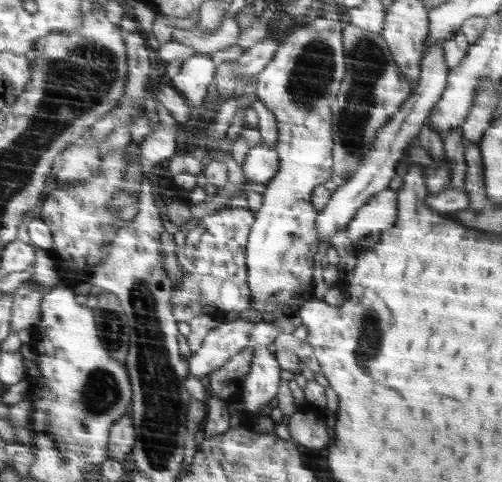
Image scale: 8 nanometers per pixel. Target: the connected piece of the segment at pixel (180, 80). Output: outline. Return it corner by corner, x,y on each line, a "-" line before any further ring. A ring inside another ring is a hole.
193,53
183,70
173,78
173,85
187,96
196,112
207,96
209,83
214,81
216,66
211,54

